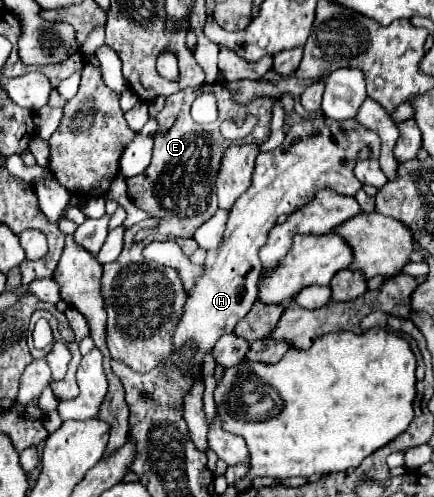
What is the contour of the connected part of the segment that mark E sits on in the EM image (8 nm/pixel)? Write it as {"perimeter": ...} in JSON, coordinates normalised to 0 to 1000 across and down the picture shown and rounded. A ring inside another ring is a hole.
{"perimeter":[[[465,167],[456,175],[433,175],[433,179],[415,179],[415,183],[396,187],[382,199],[378,219],[359,231],[364,264],[350,276],[355,280],[355,312],[350,312],[346,336],[332,348],[290,360],[300,404],[318,421],[336,425],[346,437],[364,441],[364,457],[359,457],[364,469],[396,473],[396,477],[442,477],[442,469],[465,449],[475,449],[498,425],[498,392],[493,392],[493,372],[484,368],[484,360],[493,360],[502,324],[512,324],[516,304],[530,292],[553,292],[553,288],[567,292],[567,288],[613,284],[622,272],[627,215],[631,215],[627,199],[590,199],[590,203],[571,207],[567,215],[558,215],[558,227],[585,231],[594,239],[594,247],[585,252],[585,260],[571,276],[562,276],[553,284],[530,284],[507,272],[507,247],[516,239],[530,239],[535,231],[544,231],[535,223],[553,223],[553,211],[544,211],[535,203],[525,175]],[[465,187],[488,187],[498,195],[498,207],[502,207],[502,219],[512,231],[507,243],[484,247],[484,252],[461,252],[438,235],[438,211]],[[475,292],[479,292],[484,316],[475,316]],[[419,416],[438,416],[438,421],[424,429]]]}

